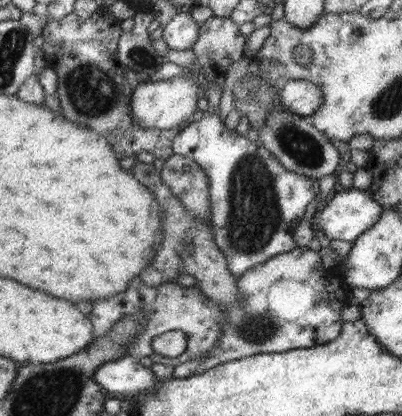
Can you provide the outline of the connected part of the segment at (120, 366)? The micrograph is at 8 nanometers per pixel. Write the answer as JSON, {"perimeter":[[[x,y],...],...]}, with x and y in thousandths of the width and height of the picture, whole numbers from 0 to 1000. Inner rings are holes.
{"perimeter":[[[321,853],[254,875],[229,909],[266,947],[294,954],[386,947],[383,933],[396,918],[371,882]]]}

